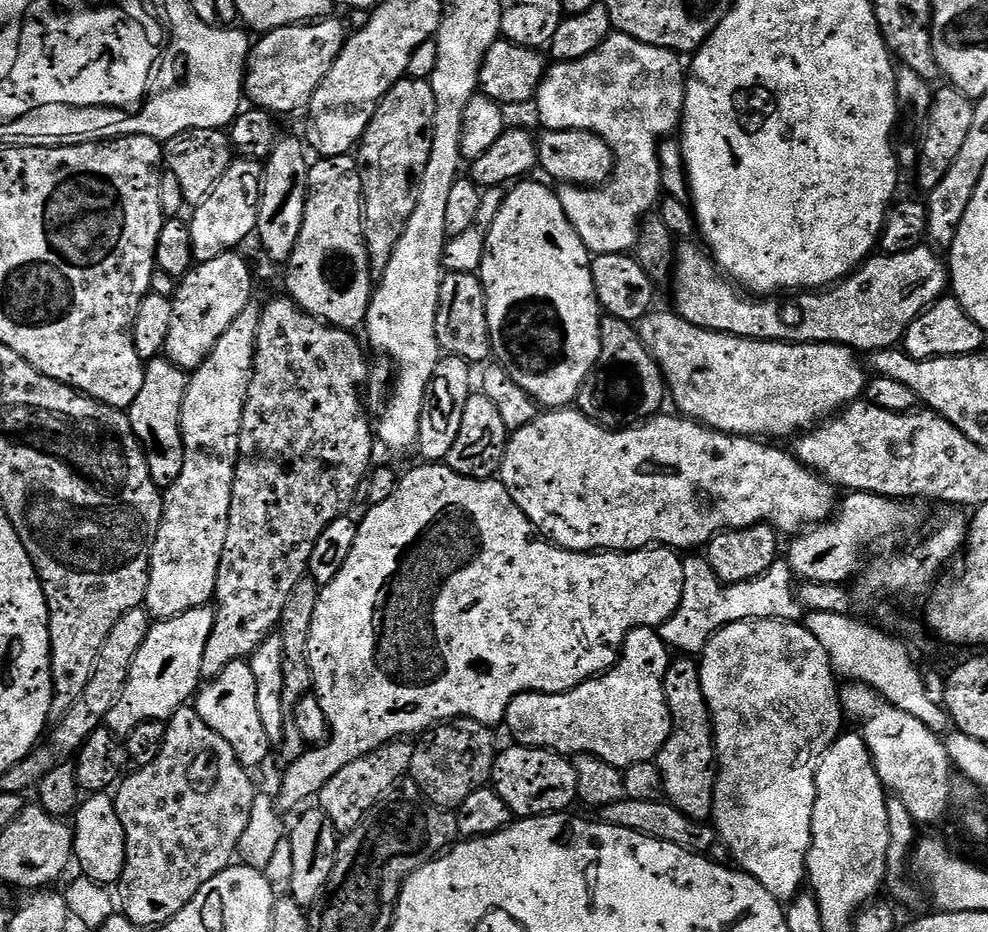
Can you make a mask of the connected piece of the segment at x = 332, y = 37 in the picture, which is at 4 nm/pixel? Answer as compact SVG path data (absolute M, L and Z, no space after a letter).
M321 18L307 24L275 28L272 32L263 33L259 37L260 41L251 45L244 86L247 99L252 99L251 103L255 107L269 114L307 109L322 78L326 78L338 54L344 49L345 25L332 19Z

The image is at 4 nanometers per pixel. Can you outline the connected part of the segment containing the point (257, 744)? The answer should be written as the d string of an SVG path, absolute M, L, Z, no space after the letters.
M235 660L226 666L222 674L207 681L199 689L194 700L196 713L204 719L236 751L240 763L255 770L268 756L269 741L262 730L262 718L258 718L258 690L254 682L251 663Z

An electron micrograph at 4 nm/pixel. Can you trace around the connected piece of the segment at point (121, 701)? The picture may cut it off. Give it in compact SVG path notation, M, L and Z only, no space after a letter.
M205 606L153 623L150 634L146 634L146 642L142 642L142 650L134 654L126 686L108 715L106 727L114 735L126 738L135 728L142 726L142 722L167 722L197 695L202 684L202 654L206 654L206 642L214 630L215 621L215 611Z

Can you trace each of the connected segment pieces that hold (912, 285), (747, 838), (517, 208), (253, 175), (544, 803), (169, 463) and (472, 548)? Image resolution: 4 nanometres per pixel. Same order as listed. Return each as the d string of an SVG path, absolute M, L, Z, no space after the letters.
M684 238L675 245L674 248L674 284L676 280L676 293L673 294L672 300L674 311L677 316L680 316L686 322L690 322L694 326L698 326L702 330L710 330L711 332L721 332L722 334L730 334L738 338L750 338L751 340L765 340L766 342L782 342L783 344L841 344L847 348L851 348L860 354L871 354L880 352L884 348L895 348L901 343L906 334L906 330L917 318L931 308L937 300L941 299L949 291L950 288L950 273L948 265L943 259L940 260L935 256L937 253L931 247L921 246L913 248L910 252L899 252L893 256L887 254L876 254L864 261L851 276L845 276L838 284L831 285L823 290L812 290L807 294L796 294L793 300L784 300L788 298L757 298L755 295L749 294L747 291L741 290L725 273L721 272L716 266L715 260L699 243L694 243L691 239Z
M743 620L726 624L710 637L698 663L702 694L708 703L708 712L712 715L712 731L716 738L718 771L712 799L712 820L716 835L732 851L733 858L737 860L735 863L743 871L749 872L762 886L766 886L774 899L791 902L801 895L803 888L800 887L805 887L808 875L808 855L812 849L812 823L816 801L816 771L820 765L820 757L825 756L830 745L842 735L840 723L845 723L846 720L840 706L838 677L832 671L832 663L826 650L822 650L822 642L818 642L818 638L814 638L814 634L810 634L810 630L803 623L791 620Z
M532 178L525 179L523 182L516 182L507 189L502 206L490 226L490 234L486 242L486 250L482 258L482 266L479 270L480 281L484 287L484 297L486 298L486 322L488 323L488 333L492 339L492 356L495 363L500 364L530 394L537 405L543 406L548 410L569 407L579 397L580 387L587 380L589 372L596 367L600 357L600 321L602 319L602 309L600 303L596 301L596 291L592 281L592 266L590 263L590 253L588 247L578 238L574 226L566 218L562 210L562 202L555 191L551 192L547 188L549 185L535 184Z
M243 158L233 159L232 164L226 170L226 174L222 174L218 186L214 186L210 198L206 198L206 202L195 205L193 212L196 213L190 216L190 227L194 238L194 254L197 261L218 258L218 254L239 249L241 247L239 244L248 235L251 237L255 233L256 223L258 222L258 206L260 205L260 185L263 183L264 164L261 161Z
M511 746L497 755L494 766L492 767L491 787L495 788L496 793L510 806L513 817L527 818L530 816L550 816L553 814L564 814L573 803L577 803L578 797L578 778L572 765L572 760L567 755L550 752L546 748L526 748L523 746Z
M167 358L147 361L142 390L138 390L138 398L134 398L134 402L126 409L130 426L150 466L150 478L154 478L154 482L161 490L171 486L178 478L178 474L182 474L184 443L180 429L180 415L189 379L189 373L171 364Z
M424 462L421 465L421 468L412 468L405 476L403 473L399 477L394 494L390 494L390 498L386 498L386 502L378 502L367 509L369 512L365 514L364 521L361 519L357 523L354 550L350 550L350 558L346 558L346 566L342 566L342 570L338 570L338 578L334 578L334 582L325 584L320 589L318 606L314 606L314 622L310 622L308 657L310 658L314 694L320 699L322 714L326 714L326 722L328 723L330 735L323 746L309 747L293 764L289 764L283 769L285 771L284 781L280 784L280 796L278 795L278 804L281 809L287 810L287 808L296 807L296 809L299 809L301 807L299 804L303 800L308 800L311 796L312 799L319 797L322 786L326 786L326 782L330 782L330 778L334 778L334 774L338 774L338 770L342 770L342 766L350 766L350 762L354 762L354 758L362 758L366 754L373 752L375 748L380 748L384 744L390 744L393 740L412 738L408 736L414 735L415 732L417 734L423 734L433 726L449 720L477 720L489 726L497 726L496 724L503 725L508 715L508 704L518 694L522 694L523 692L568 692L570 689L578 687L579 684L585 684L588 680L599 677L620 659L624 647L624 639L628 636L628 633L633 632L636 628L659 629L661 624L666 623L676 613L678 606L682 602L684 560L679 551L663 546L649 546L634 552L571 552L545 540L537 532L534 525L526 518L526 514L522 514L522 510L514 502L514 498L510 498L506 486L500 483L499 479L475 480L469 476L458 474L444 462Z

